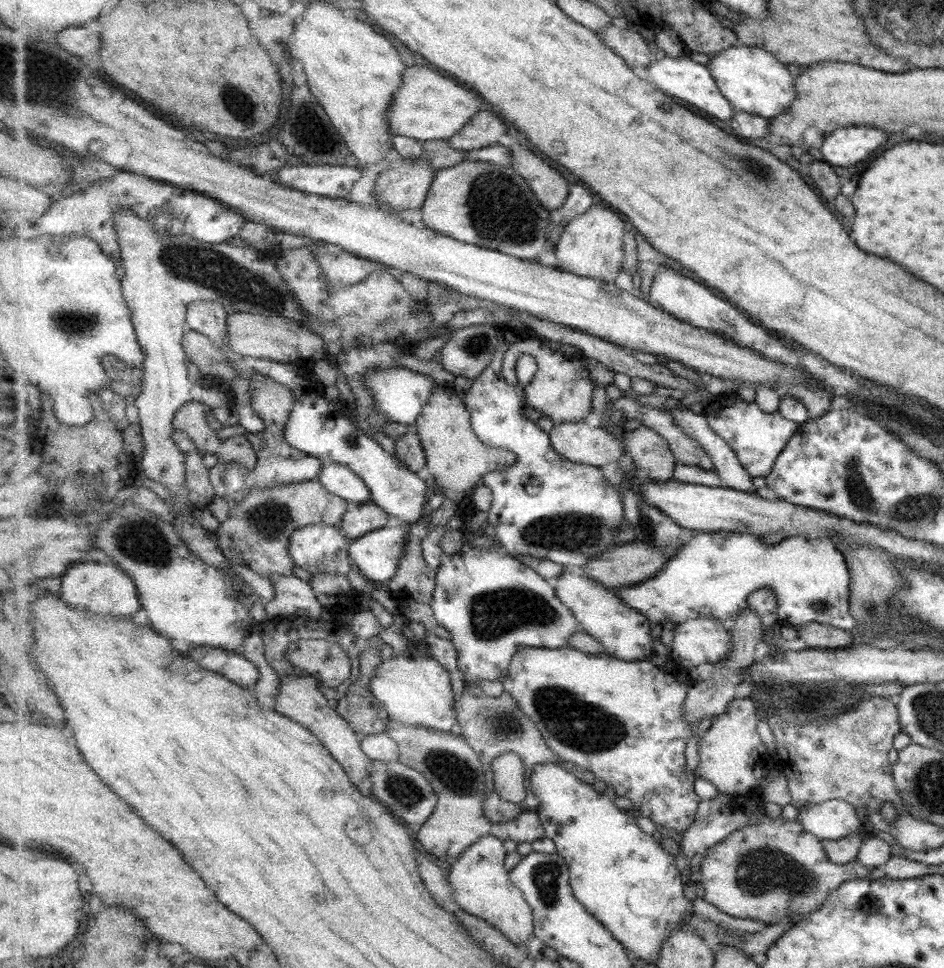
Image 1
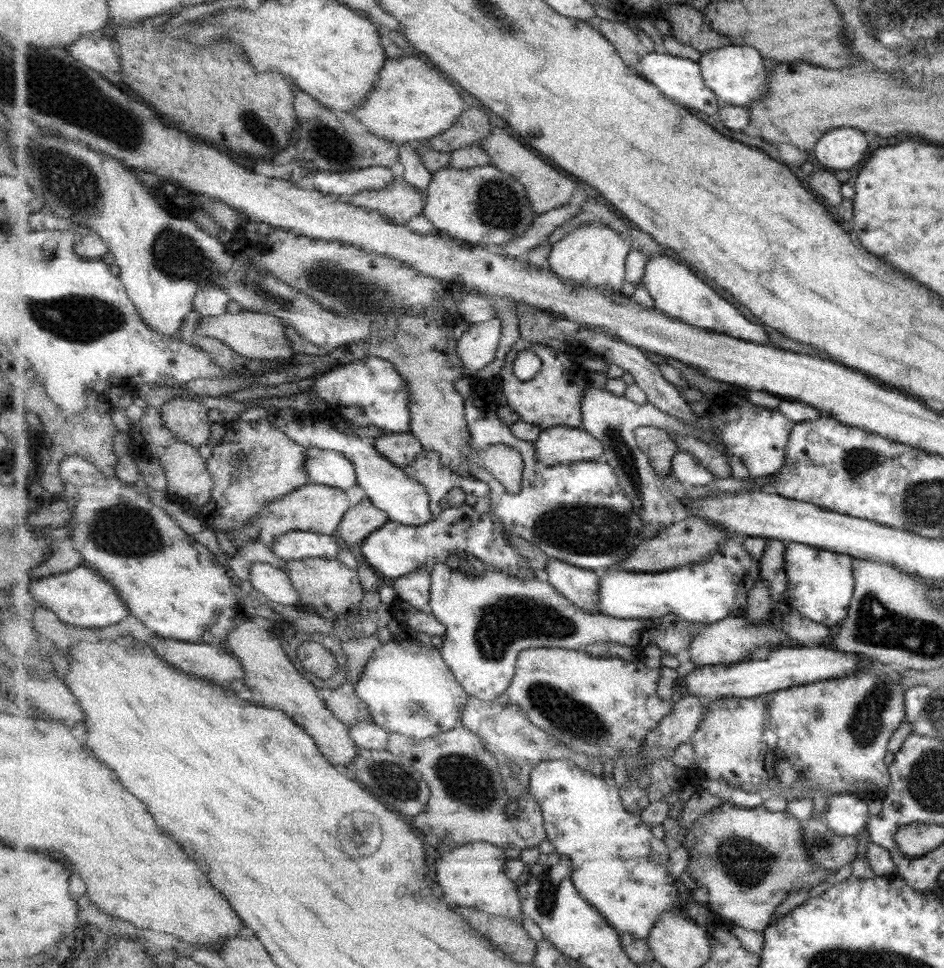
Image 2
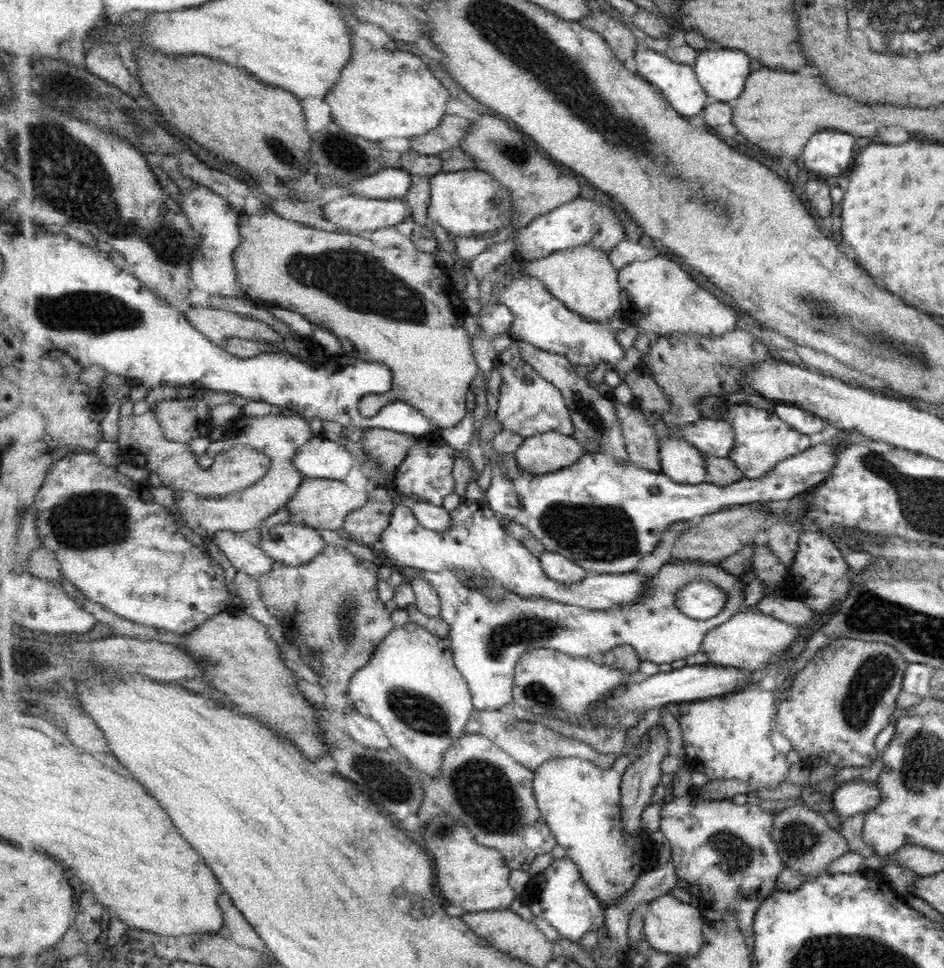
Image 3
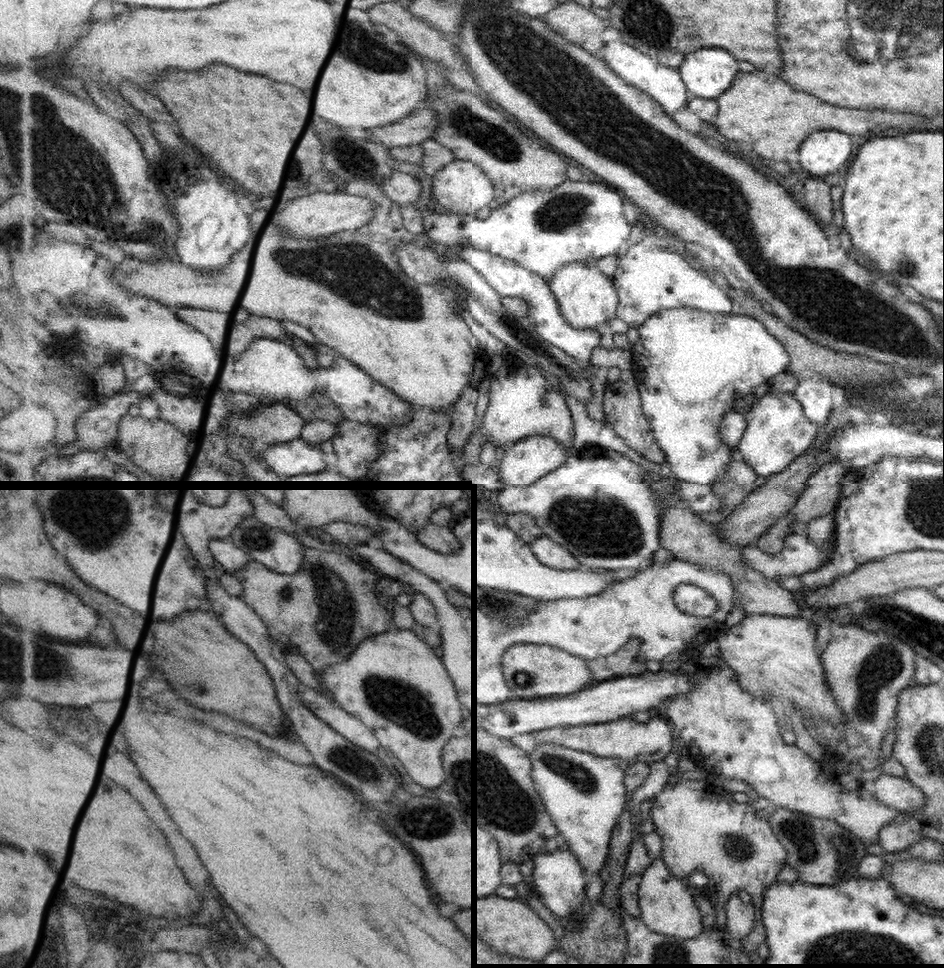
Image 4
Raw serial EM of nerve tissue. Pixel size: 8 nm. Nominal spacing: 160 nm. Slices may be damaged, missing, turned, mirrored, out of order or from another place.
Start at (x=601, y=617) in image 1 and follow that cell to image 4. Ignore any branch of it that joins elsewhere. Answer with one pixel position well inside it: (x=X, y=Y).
(x=549, y=552)

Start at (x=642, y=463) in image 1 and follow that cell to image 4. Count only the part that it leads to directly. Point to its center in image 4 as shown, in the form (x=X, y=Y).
(x=622, y=406)

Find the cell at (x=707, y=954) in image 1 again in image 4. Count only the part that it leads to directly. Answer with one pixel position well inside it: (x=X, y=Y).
(x=667, y=905)

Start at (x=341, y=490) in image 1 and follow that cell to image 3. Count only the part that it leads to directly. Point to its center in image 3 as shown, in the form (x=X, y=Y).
(x=320, y=459)

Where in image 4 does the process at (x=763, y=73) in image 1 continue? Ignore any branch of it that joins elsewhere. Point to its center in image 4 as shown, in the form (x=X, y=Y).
(x=710, y=73)

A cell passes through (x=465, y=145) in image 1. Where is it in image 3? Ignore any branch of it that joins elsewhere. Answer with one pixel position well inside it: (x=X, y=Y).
(x=448, y=137)

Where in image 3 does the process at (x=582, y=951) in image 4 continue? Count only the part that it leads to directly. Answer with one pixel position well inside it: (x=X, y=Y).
(x=612, y=954)

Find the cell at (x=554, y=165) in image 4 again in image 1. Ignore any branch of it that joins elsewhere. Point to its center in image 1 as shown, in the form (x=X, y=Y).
(x=553, y=190)

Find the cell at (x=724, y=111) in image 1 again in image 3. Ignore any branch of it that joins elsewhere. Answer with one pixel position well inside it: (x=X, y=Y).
(x=680, y=84)

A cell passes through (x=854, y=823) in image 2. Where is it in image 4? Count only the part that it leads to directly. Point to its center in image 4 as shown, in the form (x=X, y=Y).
(x=894, y=792)

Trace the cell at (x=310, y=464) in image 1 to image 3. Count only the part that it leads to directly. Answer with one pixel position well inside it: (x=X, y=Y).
(x=280, y=437)

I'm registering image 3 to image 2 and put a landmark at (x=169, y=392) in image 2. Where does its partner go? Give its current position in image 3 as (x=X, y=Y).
(x=175, y=391)

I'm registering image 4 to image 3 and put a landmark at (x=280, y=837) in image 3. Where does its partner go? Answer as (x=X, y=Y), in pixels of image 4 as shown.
(x=269, y=831)

